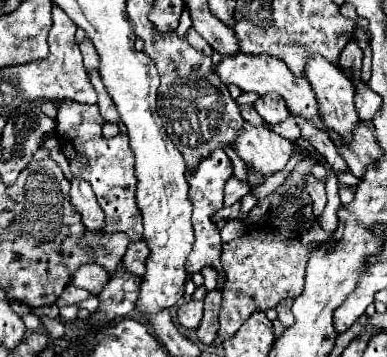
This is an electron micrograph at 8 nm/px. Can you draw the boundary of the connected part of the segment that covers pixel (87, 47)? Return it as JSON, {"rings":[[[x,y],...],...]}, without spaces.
{"rings":[[[85,38],[85,42],[83,44],[79,44],[79,48],[81,48],[81,54],[83,54],[83,58],[85,58],[85,70],[91,74],[91,72],[97,72],[99,70],[99,54],[97,54],[97,50],[93,48],[93,44]]]}

